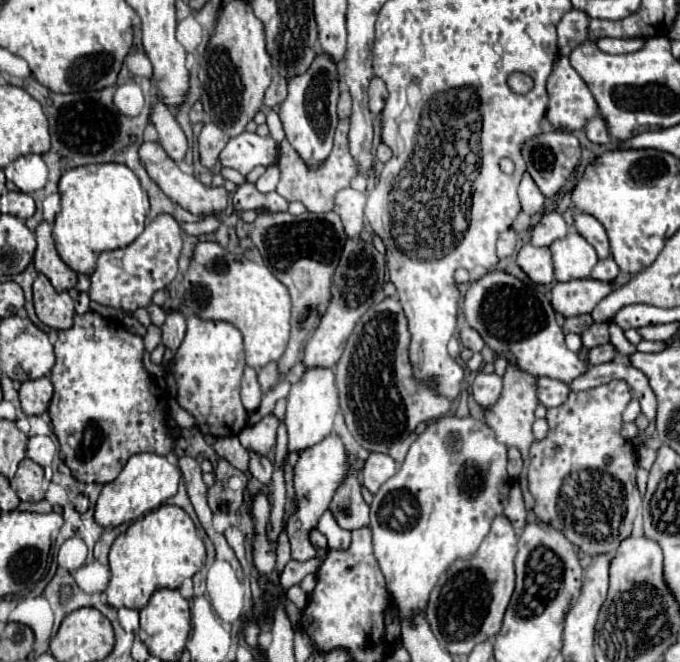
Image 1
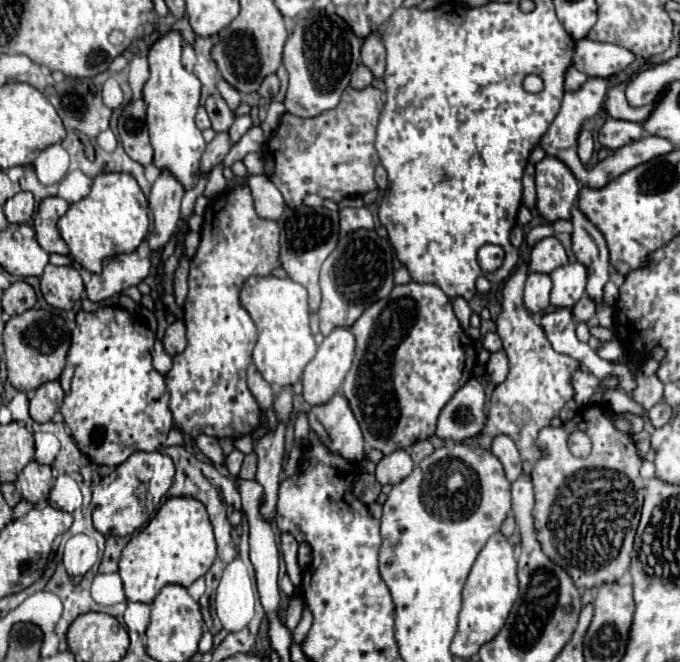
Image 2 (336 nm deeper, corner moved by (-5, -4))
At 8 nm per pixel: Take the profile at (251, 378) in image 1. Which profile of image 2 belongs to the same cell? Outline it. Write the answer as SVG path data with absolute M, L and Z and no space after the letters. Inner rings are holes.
M250 363L250 367L248 367L248 389L252 391L252 395L256 397L256 401L260 403L262 409L272 407L272 401L274 401L272 387L262 379L262 375L256 371L254 363Z

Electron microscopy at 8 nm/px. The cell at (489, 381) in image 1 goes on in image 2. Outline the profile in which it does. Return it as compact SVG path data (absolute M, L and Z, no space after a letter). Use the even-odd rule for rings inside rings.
M504 349L490 353L490 361L486 363L486 371L488 371L494 385L498 385L498 383L502 383L502 379L506 379L506 375L508 375L508 357L506 357Z

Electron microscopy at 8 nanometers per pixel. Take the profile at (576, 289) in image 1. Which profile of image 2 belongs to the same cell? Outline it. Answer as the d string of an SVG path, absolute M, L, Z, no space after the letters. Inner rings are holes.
M554 309L554 311L546 313L540 321L540 327L546 331L546 337L548 337L550 345L554 347L554 351L578 359L598 379L616 377L618 389L632 395L632 391L636 389L634 371L630 371L624 361L610 363L610 361L600 359L596 355L596 351L592 351L588 347L588 343L580 343L574 333L576 323L574 323L574 317L570 315L570 309Z

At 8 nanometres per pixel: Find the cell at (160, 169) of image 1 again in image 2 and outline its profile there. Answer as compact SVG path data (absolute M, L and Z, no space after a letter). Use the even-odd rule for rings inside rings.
M132 99L130 103L126 103L122 107L122 115L118 117L118 133L120 133L120 141L124 145L124 151L138 163L142 163L144 167L148 167L152 163L152 145L148 139L148 127L146 127L146 103L142 99Z

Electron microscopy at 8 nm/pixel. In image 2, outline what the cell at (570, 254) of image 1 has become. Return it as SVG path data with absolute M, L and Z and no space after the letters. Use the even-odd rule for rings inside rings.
M568 263L550 273L552 277L552 295L550 303L558 309L572 309L584 297L586 289L586 267L582 263Z

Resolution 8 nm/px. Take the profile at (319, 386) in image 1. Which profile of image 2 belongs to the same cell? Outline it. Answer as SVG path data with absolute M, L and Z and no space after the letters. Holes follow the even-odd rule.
M336 327L330 335L324 337L324 341L320 343L316 355L310 359L310 363L304 369L302 375L302 385L304 385L304 399L314 405L314 403L326 403L326 399L330 399L330 395L334 395L334 391L340 391L342 381L352 365L354 359L354 351L356 351L356 339L352 335L350 329L346 327Z

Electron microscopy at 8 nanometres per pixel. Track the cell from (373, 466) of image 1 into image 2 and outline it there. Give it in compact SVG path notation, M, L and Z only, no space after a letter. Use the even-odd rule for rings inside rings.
M398 449L390 455L384 455L382 461L376 467L376 479L380 485L386 483L400 483L402 479L406 479L414 469L414 463L410 459L410 453L404 449Z

